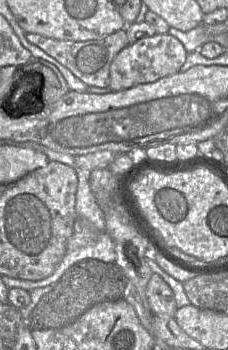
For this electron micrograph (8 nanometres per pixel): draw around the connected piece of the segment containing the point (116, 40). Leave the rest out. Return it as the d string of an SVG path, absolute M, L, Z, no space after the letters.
M125 29L96 40L68 41L48 38L34 33L26 33L27 41L66 67L75 77L87 86L106 88L109 85L109 70L114 57L129 45Z

